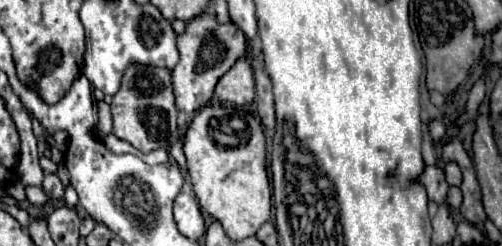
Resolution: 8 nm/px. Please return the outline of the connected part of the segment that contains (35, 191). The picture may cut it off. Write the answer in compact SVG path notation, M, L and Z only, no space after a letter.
M29 186L29 188L25 188L25 192L27 192L27 200L29 200L33 206L43 206L43 204L49 202L49 194L47 194L41 186L39 186L39 188Z

